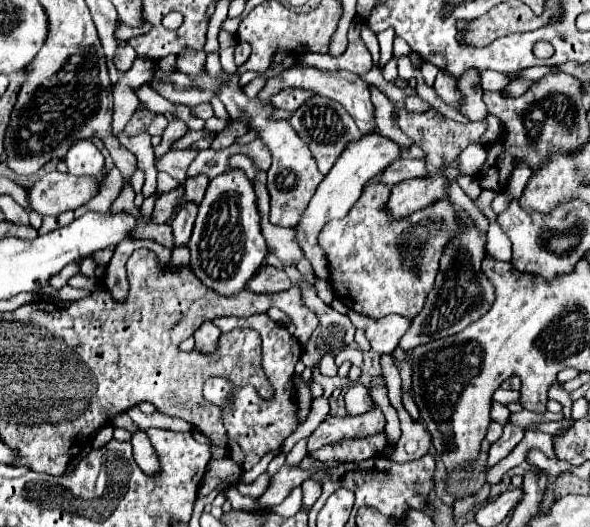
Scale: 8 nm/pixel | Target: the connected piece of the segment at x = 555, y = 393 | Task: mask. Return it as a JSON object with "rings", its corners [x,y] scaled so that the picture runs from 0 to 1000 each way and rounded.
{"rings":[[[939,725],[939,729],[934,731],[929,755],[946,761],[954,772],[956,791],[966,795],[971,763],[964,746],[951,734],[951,729]]]}

